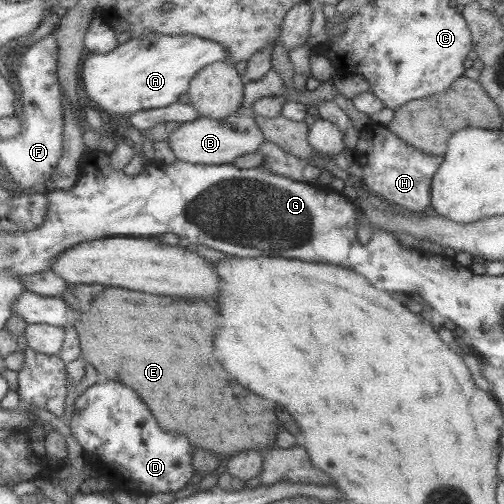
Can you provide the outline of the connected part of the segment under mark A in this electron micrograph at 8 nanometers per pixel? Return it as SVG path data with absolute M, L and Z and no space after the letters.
M147 33L128 39L107 54L90 53L83 60L81 82L87 99L105 118L109 115L130 116L176 102L188 89L191 78L211 62L227 62L223 47L211 40L193 35Z

